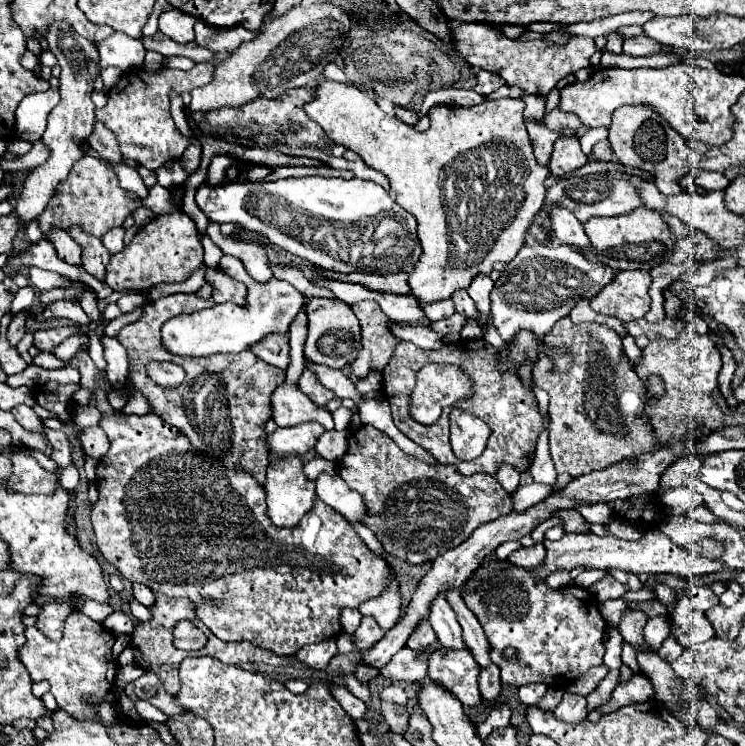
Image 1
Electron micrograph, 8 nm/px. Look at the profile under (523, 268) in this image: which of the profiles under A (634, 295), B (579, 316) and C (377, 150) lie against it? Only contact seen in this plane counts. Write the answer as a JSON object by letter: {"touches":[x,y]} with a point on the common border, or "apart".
{"A":{"touches":[605,286]},"B":{"touches":[576,304]},"C":{"touches":[517,252]}}

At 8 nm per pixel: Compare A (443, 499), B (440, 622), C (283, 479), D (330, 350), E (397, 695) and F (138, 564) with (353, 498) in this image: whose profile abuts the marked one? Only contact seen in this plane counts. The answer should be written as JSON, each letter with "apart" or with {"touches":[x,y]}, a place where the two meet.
{"A":{"touches":[356,492]},"B":"apart","C":{"touches":[315,489]},"D":"apart","E":"apart","F":{"touches":[334,510]}}

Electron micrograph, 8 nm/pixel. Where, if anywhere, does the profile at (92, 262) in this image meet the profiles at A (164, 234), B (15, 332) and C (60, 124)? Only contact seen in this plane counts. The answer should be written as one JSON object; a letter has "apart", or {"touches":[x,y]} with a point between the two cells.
{"A":{"touches":[105,267]},"B":"apart","C":"apart"}

